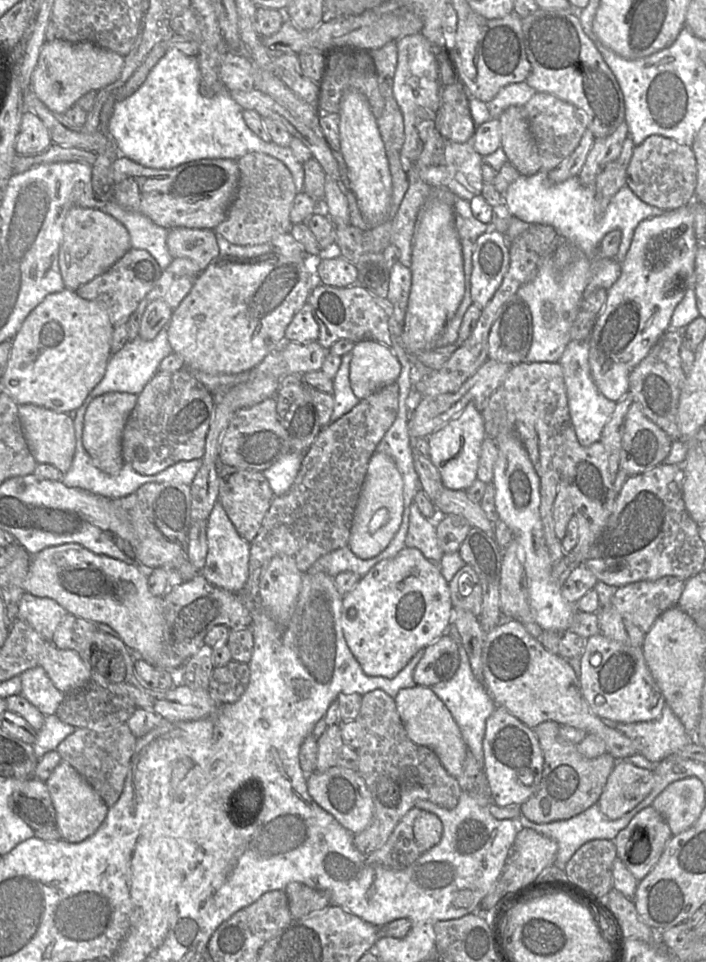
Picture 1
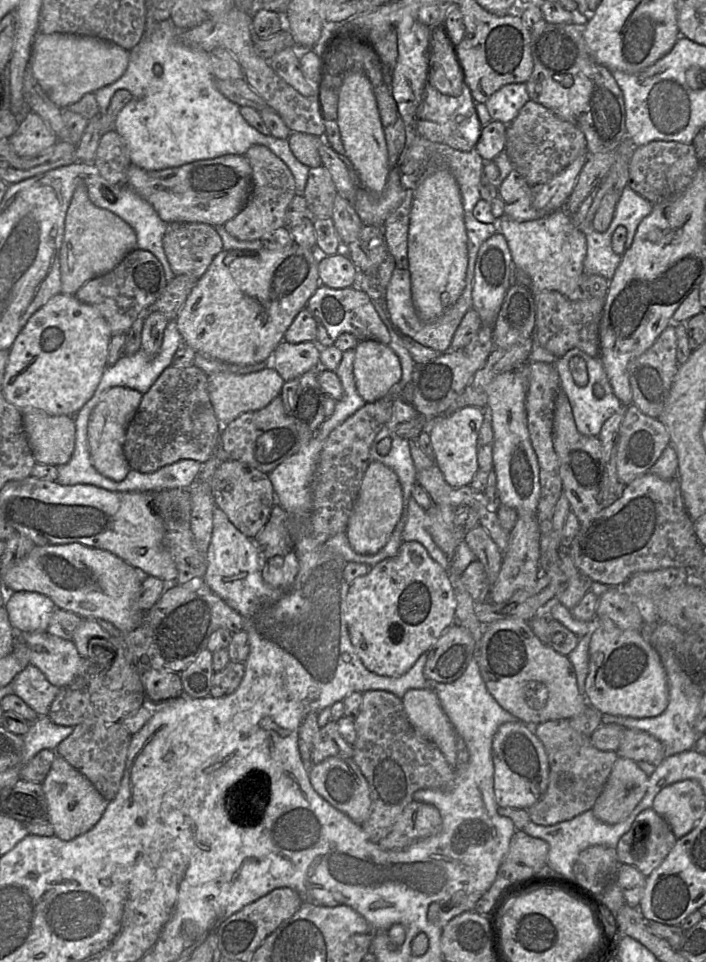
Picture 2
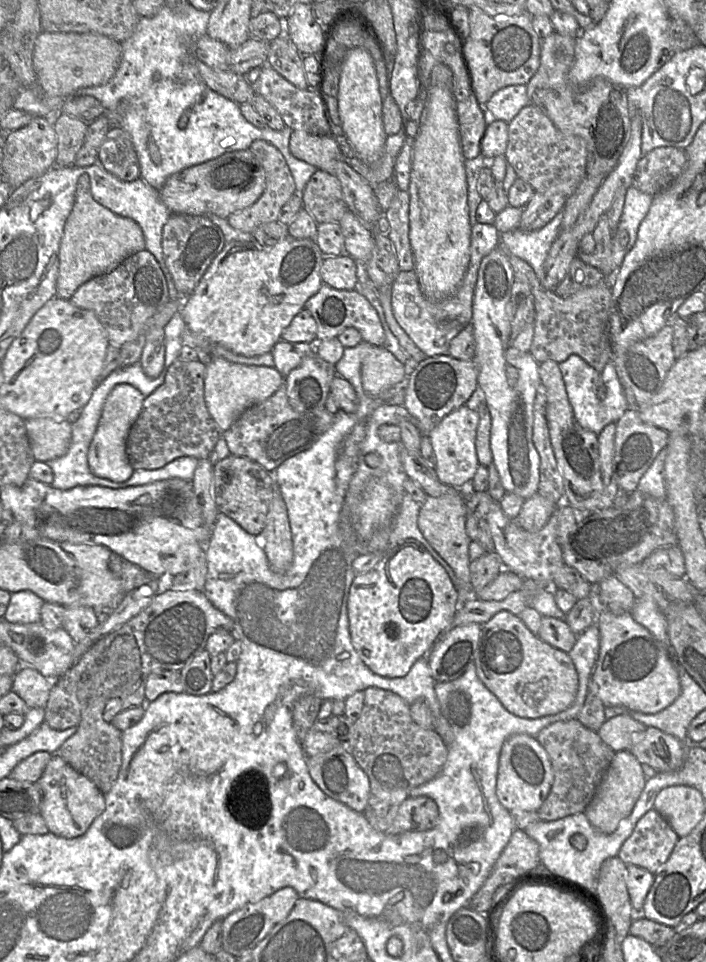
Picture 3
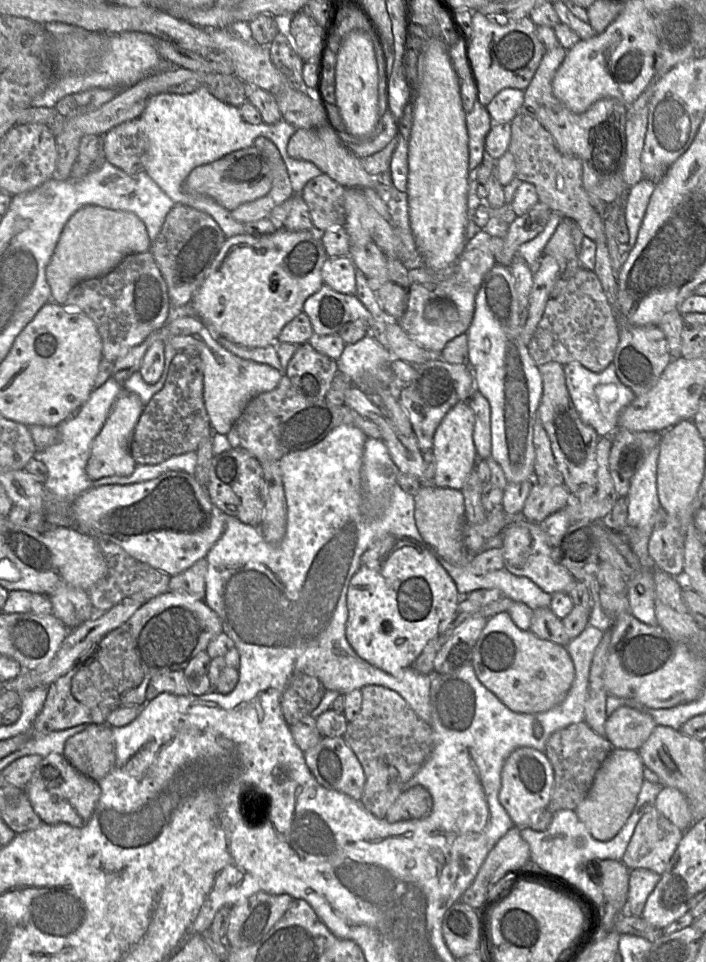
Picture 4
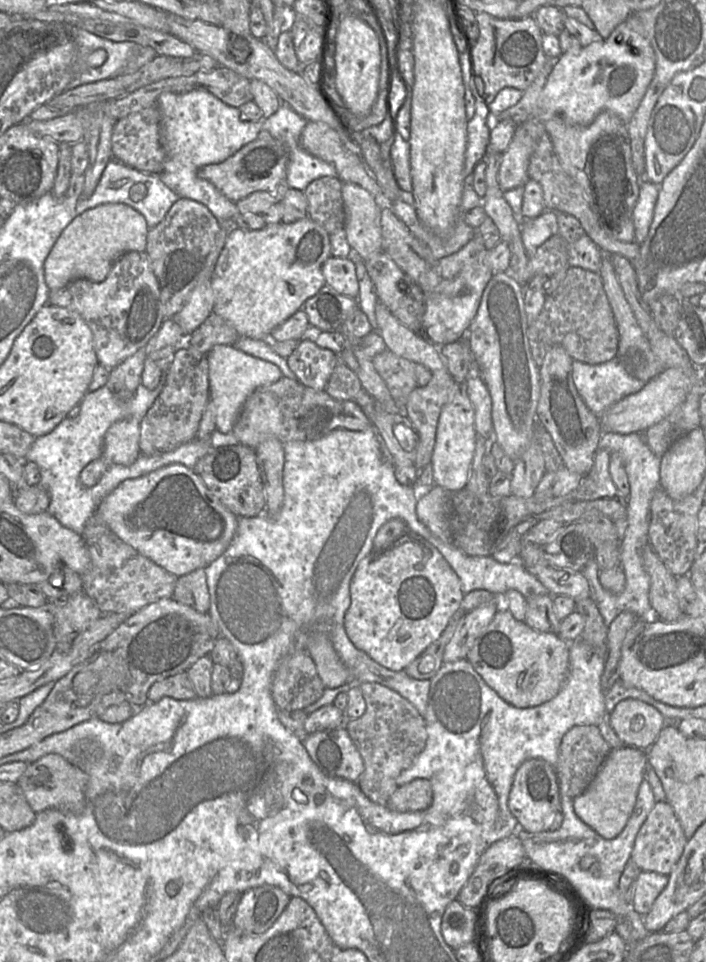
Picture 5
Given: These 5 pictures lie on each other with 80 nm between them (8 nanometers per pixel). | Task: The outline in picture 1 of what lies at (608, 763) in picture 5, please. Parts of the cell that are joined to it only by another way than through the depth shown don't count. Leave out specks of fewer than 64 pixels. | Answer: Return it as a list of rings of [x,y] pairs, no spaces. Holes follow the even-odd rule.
[[[617,760],[597,804],[608,819],[617,820],[643,801],[654,785],[653,771]]]

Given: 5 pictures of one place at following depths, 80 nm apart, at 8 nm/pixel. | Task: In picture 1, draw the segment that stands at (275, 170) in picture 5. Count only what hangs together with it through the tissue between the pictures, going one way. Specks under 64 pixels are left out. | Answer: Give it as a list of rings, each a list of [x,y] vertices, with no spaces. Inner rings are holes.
[[[119,157],[112,165],[114,200],[122,208],[139,212],[167,230],[175,227],[214,229],[226,217],[237,192],[237,160],[202,159],[173,169],[152,169]]]

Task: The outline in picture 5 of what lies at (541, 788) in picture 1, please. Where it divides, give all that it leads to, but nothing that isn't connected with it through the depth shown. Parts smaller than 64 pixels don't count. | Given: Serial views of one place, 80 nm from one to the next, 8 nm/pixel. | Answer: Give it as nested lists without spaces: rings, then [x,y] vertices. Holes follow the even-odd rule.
[[[595,725],[574,726],[567,731],[561,740],[555,765],[560,795],[567,795],[571,799],[575,799],[583,794],[596,776],[610,750],[610,746]]]

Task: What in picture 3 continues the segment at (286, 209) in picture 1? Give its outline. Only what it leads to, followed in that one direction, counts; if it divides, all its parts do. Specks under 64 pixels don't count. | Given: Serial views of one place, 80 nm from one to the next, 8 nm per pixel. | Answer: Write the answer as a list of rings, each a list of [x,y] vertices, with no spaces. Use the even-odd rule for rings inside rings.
[[[255,140],[251,143],[249,150],[255,155],[265,172],[265,189],[252,205],[226,218],[233,228],[247,233],[251,233],[261,224],[276,222],[282,207],[295,193],[295,182],[290,169],[283,155],[275,146],[265,140]]]

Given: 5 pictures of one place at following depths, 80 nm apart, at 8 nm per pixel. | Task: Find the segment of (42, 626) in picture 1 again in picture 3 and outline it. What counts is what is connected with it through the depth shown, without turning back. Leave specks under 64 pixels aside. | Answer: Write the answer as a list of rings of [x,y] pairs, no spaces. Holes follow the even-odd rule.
[[[30,590],[11,593],[4,618],[10,623],[36,623],[41,621],[44,600]]]

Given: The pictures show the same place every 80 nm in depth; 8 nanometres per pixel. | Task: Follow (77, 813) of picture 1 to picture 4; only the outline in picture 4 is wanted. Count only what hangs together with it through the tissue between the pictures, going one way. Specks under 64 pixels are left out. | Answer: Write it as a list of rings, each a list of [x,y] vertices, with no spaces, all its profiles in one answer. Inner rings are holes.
[[[51,753],[42,758],[31,779],[22,789],[43,823],[65,823],[77,828],[88,823],[102,793],[98,782],[80,773],[58,753]]]

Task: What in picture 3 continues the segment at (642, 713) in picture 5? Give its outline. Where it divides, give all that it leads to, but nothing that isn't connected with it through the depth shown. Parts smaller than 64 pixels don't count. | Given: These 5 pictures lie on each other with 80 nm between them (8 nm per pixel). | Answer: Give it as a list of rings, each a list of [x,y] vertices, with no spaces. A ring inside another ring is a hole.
[[[618,715],[606,720],[597,731],[602,741],[615,753],[630,751],[637,743],[637,735],[641,735],[647,727],[627,715]]]

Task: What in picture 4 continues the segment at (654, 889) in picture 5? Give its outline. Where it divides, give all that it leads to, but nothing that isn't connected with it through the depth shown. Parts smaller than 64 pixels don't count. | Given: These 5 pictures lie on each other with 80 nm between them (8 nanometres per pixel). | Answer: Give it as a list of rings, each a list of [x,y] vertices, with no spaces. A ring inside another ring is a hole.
[[[647,869],[630,871],[627,913],[642,916],[646,901],[659,882],[660,877],[661,875]]]

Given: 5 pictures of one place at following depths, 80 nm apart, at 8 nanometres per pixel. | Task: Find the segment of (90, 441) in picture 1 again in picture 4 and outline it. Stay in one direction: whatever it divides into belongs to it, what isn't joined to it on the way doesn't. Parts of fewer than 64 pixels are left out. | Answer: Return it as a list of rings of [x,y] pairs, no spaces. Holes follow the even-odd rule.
[[[126,392],[114,403],[112,410],[98,436],[95,438],[86,466],[90,479],[98,480],[110,476],[130,476],[137,466],[131,454],[131,442],[136,425],[145,405],[136,393]]]

